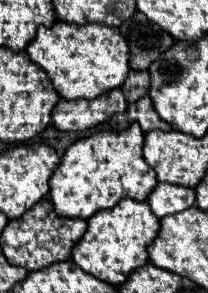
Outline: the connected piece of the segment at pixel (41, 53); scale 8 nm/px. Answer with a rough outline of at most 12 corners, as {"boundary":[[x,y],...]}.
{"boundary":[[57,21],[27,47],[55,91],[91,99],[121,87],[119,29]]}

